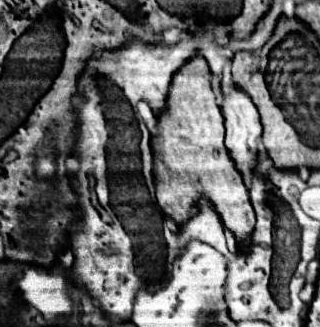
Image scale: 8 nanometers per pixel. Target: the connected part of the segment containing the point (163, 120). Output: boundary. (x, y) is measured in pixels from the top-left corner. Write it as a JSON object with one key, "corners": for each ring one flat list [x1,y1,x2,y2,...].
{"corners":[[194,57,172,79,166,109,158,117,158,137,154,141,154,173,156,203,176,225,184,225,192,217,192,209,200,199,208,199,218,213,222,225,232,231,236,247,248,251,254,209,242,175,236,171,224,147,224,117,216,105,210,87,210,71,202,57]]}

